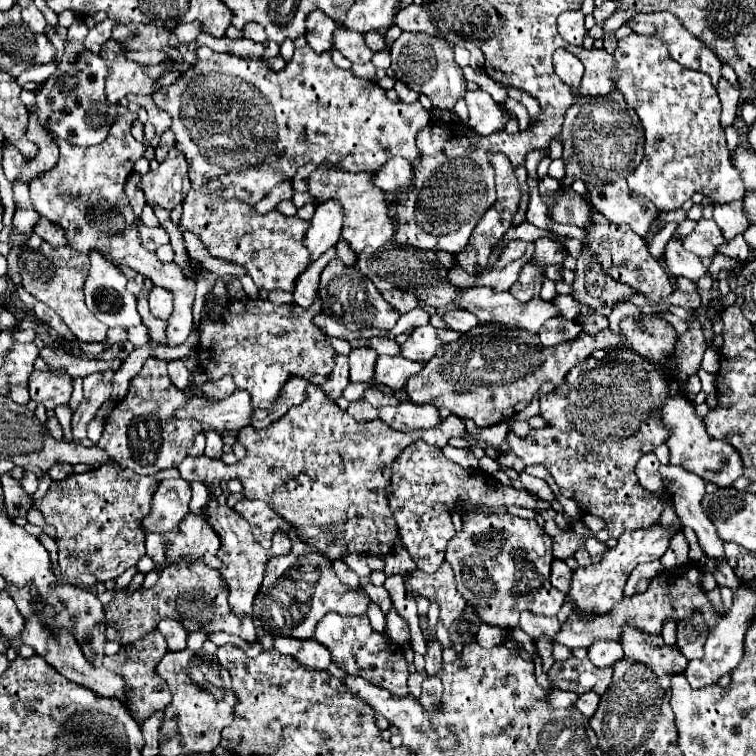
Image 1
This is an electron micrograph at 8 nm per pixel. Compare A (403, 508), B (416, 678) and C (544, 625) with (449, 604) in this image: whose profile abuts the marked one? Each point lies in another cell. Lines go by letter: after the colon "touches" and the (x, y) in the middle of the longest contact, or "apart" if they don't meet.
A: touches (432, 571)
B: apart
C: apart

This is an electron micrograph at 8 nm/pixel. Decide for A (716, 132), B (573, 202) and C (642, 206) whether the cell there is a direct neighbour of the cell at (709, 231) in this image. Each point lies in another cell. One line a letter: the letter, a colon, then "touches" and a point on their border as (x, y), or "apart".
A: apart
B: apart
C: apart

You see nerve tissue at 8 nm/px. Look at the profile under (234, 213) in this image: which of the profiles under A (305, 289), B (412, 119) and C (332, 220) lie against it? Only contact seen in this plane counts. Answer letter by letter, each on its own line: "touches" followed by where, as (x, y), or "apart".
A: touches (298, 276)
B: touches (233, 198)
C: touches (304, 245)

